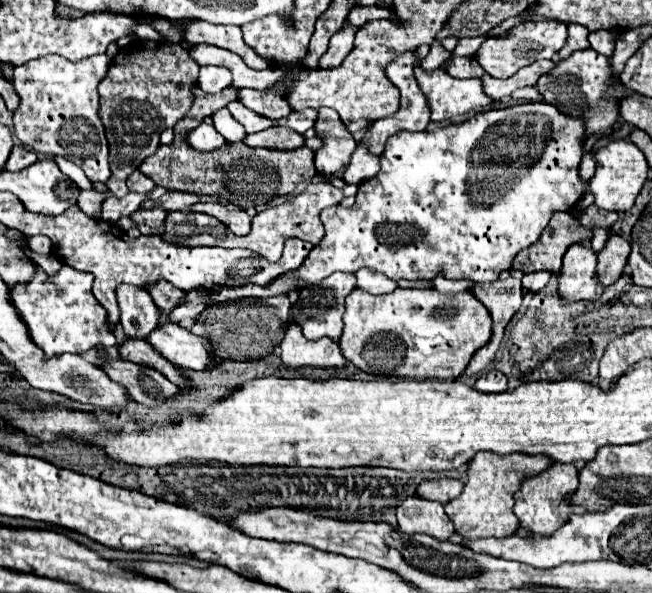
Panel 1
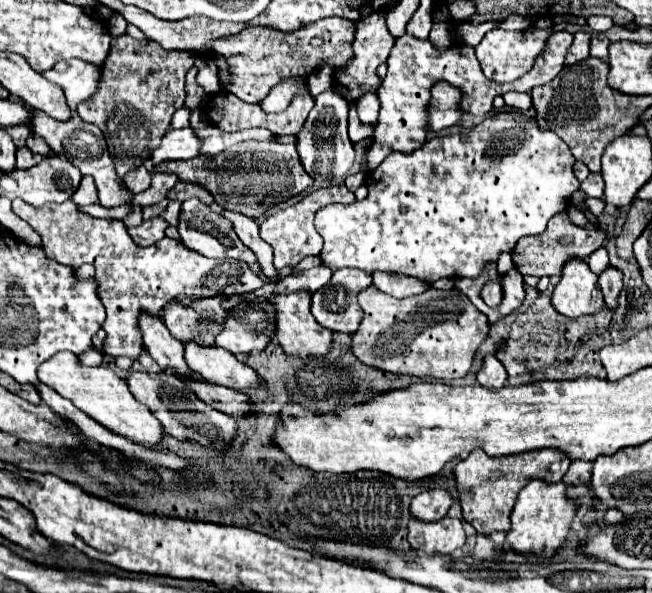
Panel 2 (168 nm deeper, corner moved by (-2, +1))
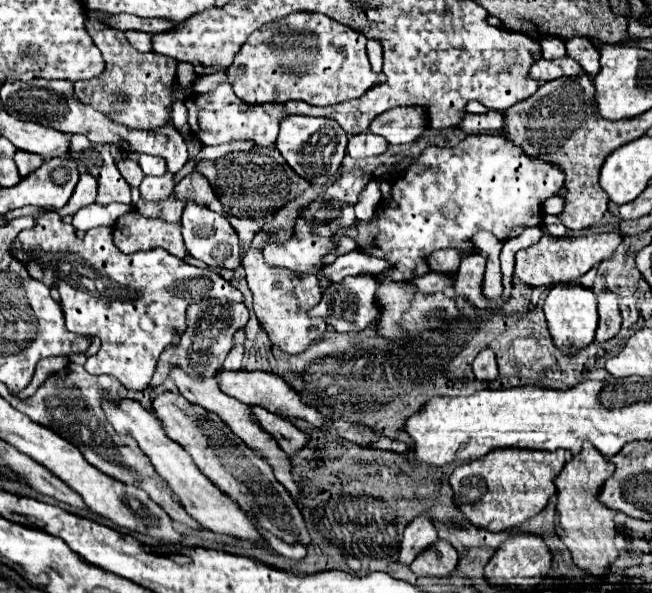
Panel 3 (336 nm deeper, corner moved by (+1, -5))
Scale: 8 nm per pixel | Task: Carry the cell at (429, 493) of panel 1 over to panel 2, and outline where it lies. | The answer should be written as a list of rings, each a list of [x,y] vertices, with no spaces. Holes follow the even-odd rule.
[[[437,488],[437,490],[427,490],[417,494],[411,500],[411,516],[415,520],[423,520],[423,522],[435,522],[447,516],[447,510],[451,508],[453,500],[451,496]]]

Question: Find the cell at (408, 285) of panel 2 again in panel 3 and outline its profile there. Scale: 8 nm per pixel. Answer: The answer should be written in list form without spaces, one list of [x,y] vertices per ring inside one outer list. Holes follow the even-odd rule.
[[[432,272],[432,274],[426,274],[424,278],[414,278],[414,280],[408,280],[406,284],[412,286],[414,290],[422,292],[422,294],[434,294],[434,292],[440,292],[440,290],[446,290],[448,286],[452,286],[452,278],[450,276],[444,276],[444,274],[438,274],[438,272]]]

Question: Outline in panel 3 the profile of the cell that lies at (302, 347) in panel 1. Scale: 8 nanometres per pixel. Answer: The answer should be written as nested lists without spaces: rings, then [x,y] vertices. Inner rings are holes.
[[[242,248],[242,268],[246,272],[248,288],[254,294],[254,312],[258,316],[260,326],[268,332],[270,340],[286,354],[300,354],[304,352],[316,338],[320,338],[326,330],[326,324],[308,316],[308,310],[316,306],[322,298],[320,284],[316,276],[296,274],[290,270],[272,270],[260,250]]]

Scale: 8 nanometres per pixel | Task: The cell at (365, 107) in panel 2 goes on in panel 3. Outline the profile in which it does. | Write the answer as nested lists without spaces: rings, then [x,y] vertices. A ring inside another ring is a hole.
[[[368,40],[368,58],[370,58],[372,72],[382,74],[382,46],[378,40]]]

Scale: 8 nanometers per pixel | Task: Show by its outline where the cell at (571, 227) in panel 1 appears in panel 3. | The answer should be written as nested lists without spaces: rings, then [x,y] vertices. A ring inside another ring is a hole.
[[[544,232],[540,242],[528,248],[522,248],[516,254],[514,276],[528,286],[554,286],[556,282],[576,282],[596,262],[610,258],[616,246],[620,244],[620,240],[622,240],[620,234],[586,234],[586,236],[558,238],[558,236]]]

